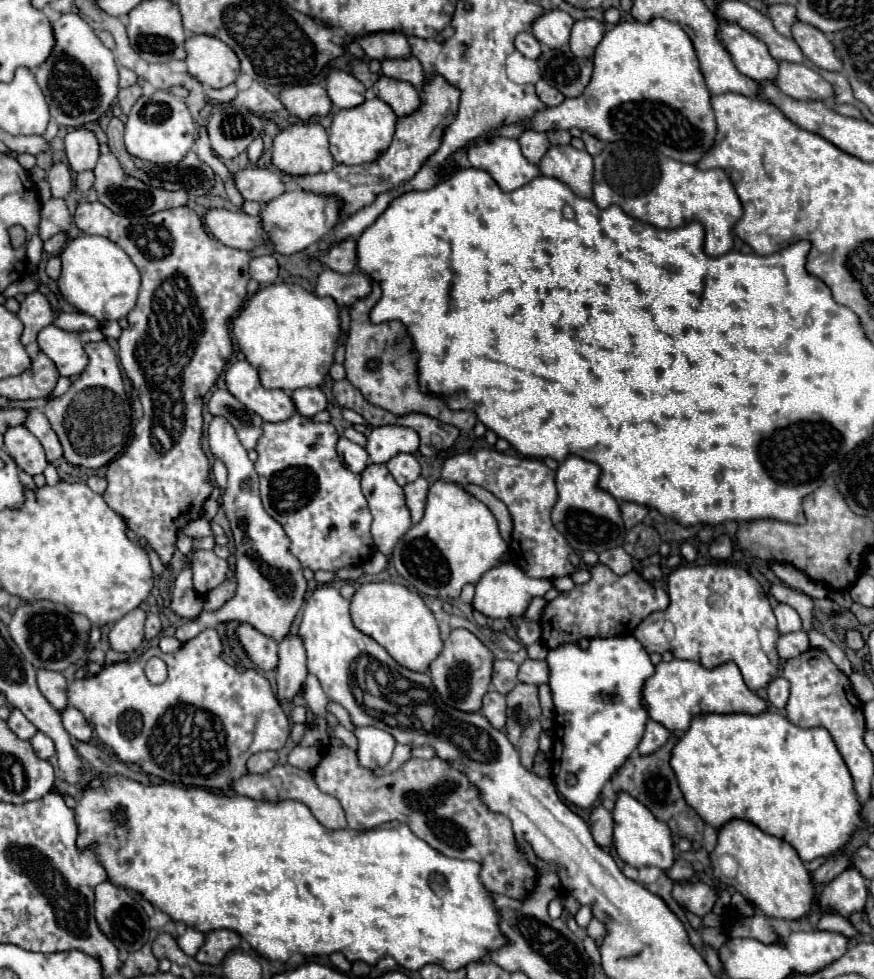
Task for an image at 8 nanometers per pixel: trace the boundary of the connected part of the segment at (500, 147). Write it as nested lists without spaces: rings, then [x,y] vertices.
[[[498,134],[474,142],[468,148],[468,160],[470,166],[490,172],[496,184],[506,192],[528,184],[540,174],[538,166],[522,156],[516,138],[504,138]]]

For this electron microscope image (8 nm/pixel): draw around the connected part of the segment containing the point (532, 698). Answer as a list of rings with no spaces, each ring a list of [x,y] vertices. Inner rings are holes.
[[[516,684],[516,688],[506,696],[506,702],[508,702],[508,720],[504,732],[518,750],[522,766],[526,770],[532,770],[534,756],[538,752],[538,738],[542,732],[538,686]]]

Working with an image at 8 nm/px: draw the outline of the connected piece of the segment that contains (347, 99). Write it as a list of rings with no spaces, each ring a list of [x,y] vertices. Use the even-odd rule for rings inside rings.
[[[330,68],[326,74],[326,92],[336,108],[354,108],[364,102],[366,88],[352,74],[340,68]]]

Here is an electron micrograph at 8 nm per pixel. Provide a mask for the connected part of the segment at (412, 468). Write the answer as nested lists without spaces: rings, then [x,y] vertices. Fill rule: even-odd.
[[[398,454],[386,462],[386,468],[394,476],[394,480],[404,486],[420,476],[420,464],[412,454]]]

